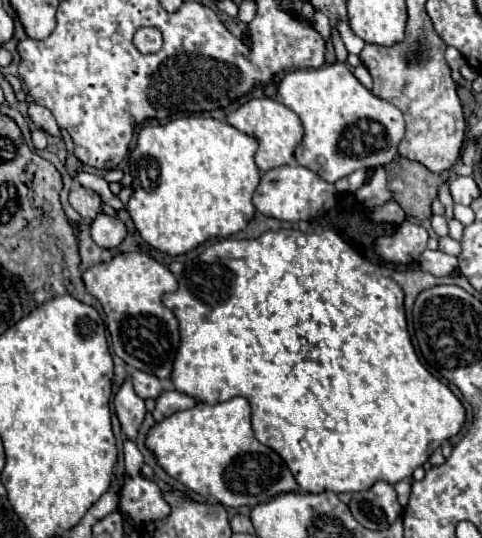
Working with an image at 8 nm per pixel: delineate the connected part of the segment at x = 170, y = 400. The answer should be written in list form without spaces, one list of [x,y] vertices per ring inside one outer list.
[[[168,389],[164,391],[162,395],[158,395],[156,399],[156,409],[154,409],[154,419],[156,421],[162,421],[170,415],[174,415],[176,411],[182,411],[182,409],[192,409],[196,405],[196,401],[184,393],[178,393],[174,389]]]

